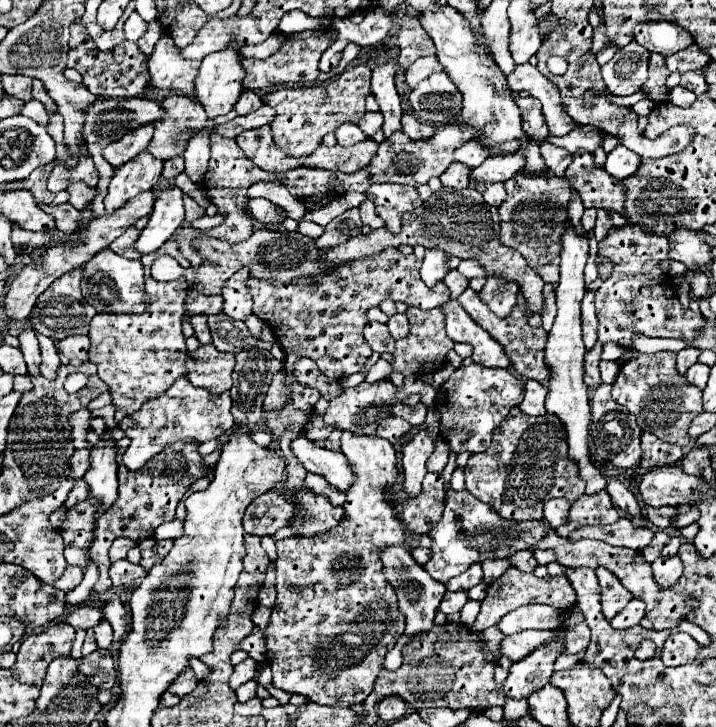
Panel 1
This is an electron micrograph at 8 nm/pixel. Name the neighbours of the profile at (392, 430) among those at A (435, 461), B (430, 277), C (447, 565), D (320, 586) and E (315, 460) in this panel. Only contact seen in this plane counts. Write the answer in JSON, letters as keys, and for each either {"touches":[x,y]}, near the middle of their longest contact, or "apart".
{"A":"apart","B":"apart","C":"apart","D":{"touches":[385,438]},"E":"apart"}

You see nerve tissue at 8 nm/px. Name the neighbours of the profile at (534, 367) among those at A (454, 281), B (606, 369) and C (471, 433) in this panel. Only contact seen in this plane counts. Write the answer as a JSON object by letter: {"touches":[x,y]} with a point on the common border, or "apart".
{"A":{"touches":[462,292]},"B":"apart","C":{"touches":[516,374]}}

